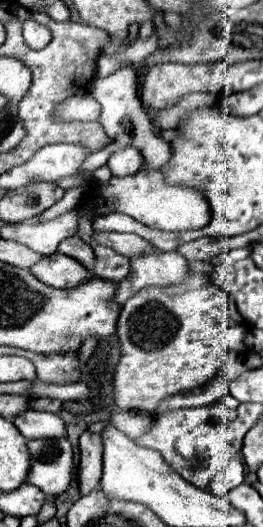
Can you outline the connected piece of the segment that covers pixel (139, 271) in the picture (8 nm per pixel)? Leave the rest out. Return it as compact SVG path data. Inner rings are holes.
M150 252L130 258L130 274L120 282L116 300L124 304L140 288L146 286L170 286L182 282L190 270L186 258L180 252Z

